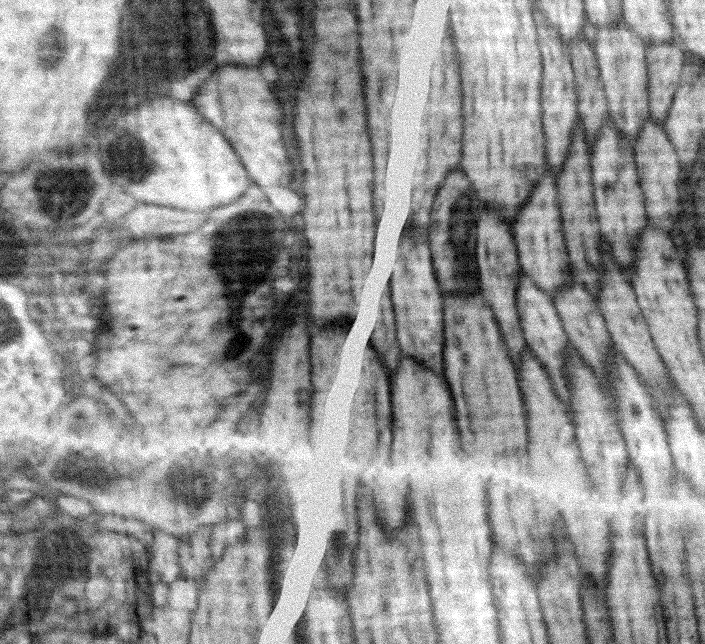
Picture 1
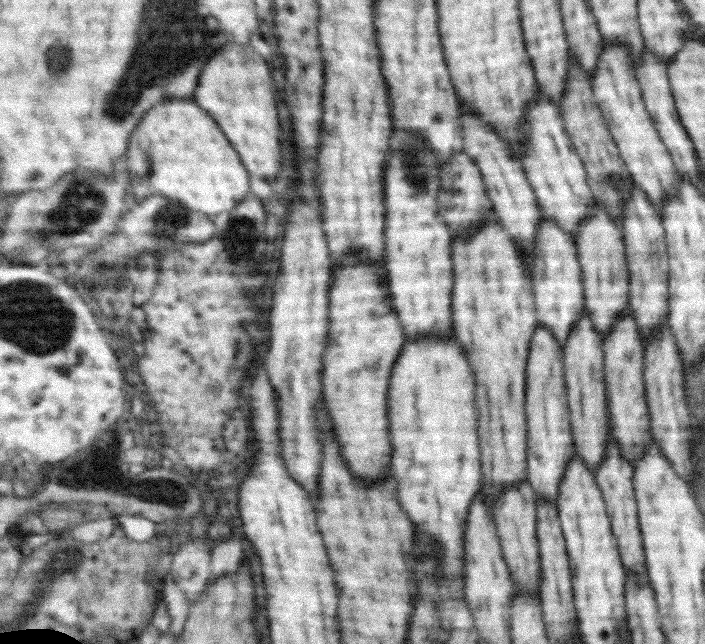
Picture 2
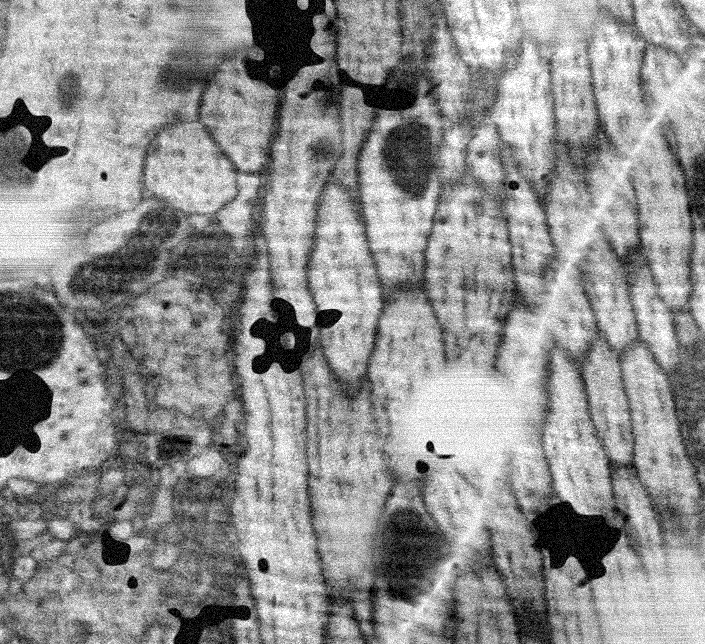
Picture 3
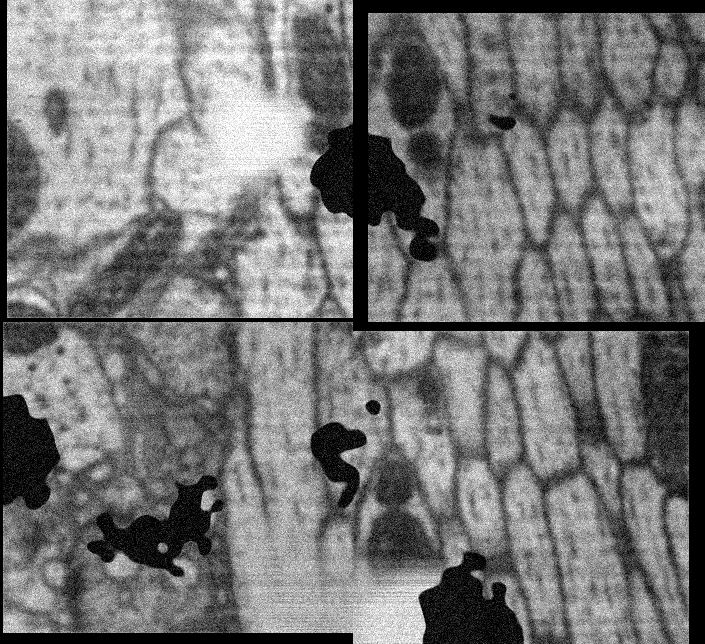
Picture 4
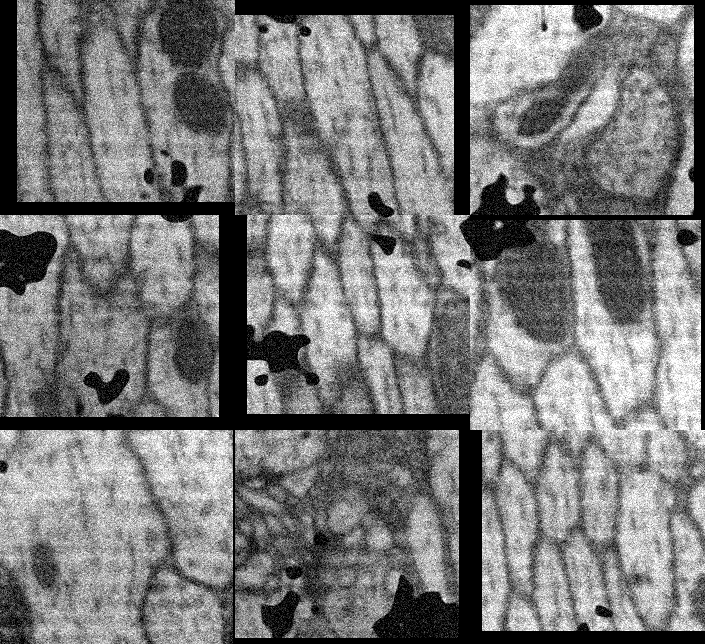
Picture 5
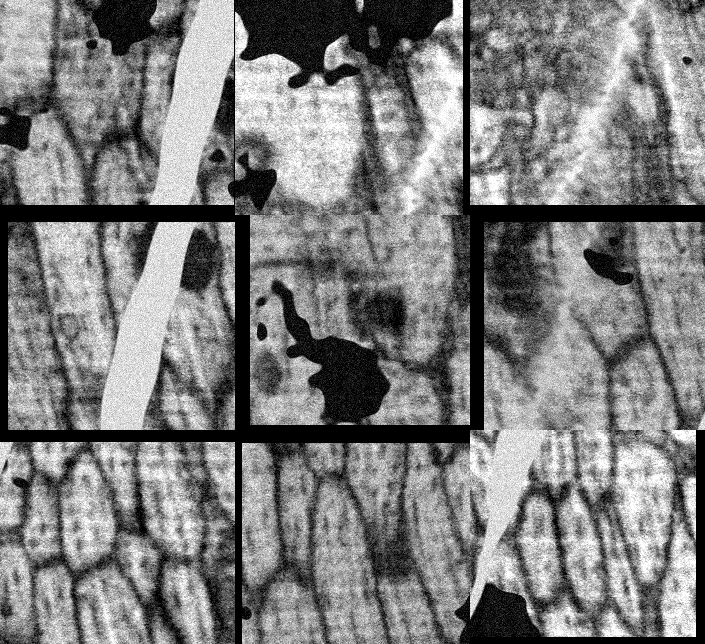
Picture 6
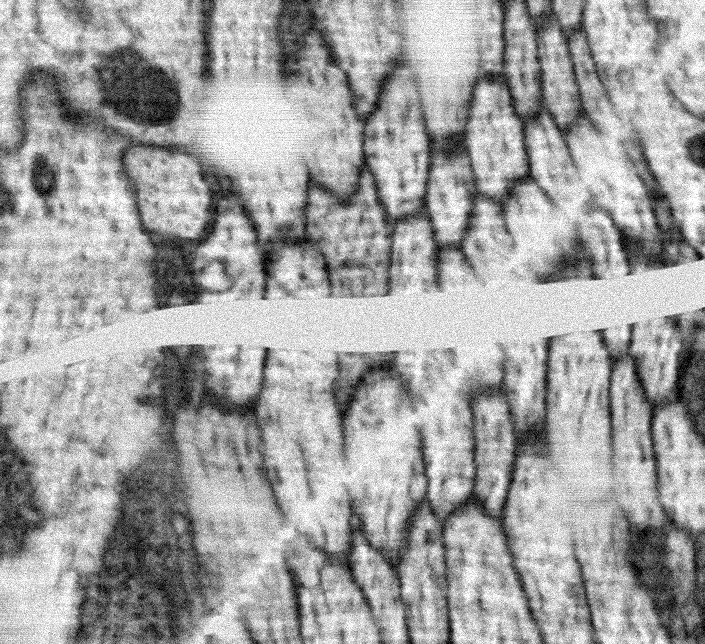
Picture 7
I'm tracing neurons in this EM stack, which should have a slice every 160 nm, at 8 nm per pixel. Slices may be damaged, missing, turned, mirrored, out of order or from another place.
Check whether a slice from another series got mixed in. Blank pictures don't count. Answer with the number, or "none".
none

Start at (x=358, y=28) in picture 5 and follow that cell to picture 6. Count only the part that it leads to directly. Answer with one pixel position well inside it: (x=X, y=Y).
(x=142, y=563)

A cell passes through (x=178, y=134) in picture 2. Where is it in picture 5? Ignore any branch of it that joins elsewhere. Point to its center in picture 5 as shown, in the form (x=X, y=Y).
(x=183, y=618)

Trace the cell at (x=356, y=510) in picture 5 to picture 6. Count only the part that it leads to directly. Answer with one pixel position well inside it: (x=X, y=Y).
(x=551, y=108)

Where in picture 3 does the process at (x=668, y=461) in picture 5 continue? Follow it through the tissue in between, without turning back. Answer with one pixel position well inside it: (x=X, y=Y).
(x=659, y=66)

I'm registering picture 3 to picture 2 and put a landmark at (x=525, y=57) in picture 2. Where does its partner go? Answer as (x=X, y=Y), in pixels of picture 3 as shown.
(x=525, y=54)

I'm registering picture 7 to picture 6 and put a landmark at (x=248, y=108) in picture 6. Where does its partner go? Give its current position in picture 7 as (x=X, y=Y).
(x=33, y=312)

